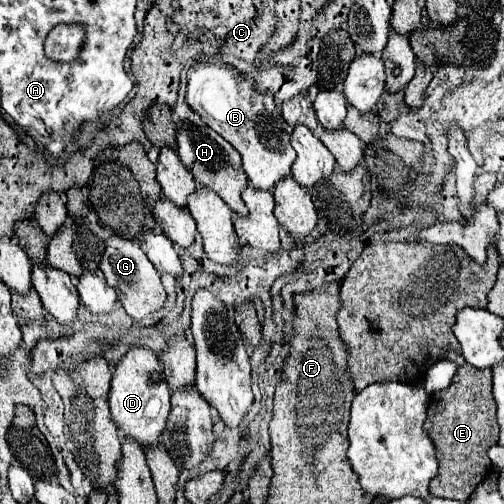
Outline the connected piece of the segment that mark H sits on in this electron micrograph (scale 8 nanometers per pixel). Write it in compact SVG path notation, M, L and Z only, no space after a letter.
M181 123L177 127L177 153L181 163L193 173L193 179L199 187L207 187L215 191L235 213L249 215L241 191L247 187L247 177L241 171L241 157L239 153L213 129L207 125L195 125L195 123Z

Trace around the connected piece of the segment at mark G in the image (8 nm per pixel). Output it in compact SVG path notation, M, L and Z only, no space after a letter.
M113 237L105 245L107 249L101 259L101 271L105 273L107 283L117 291L119 301L123 303L127 315L133 317L135 321L141 321L149 317L153 311L163 309L167 301L167 293L161 285L159 273L153 269L151 261L147 259L143 245L137 245L137 241L121 241L121 237Z

